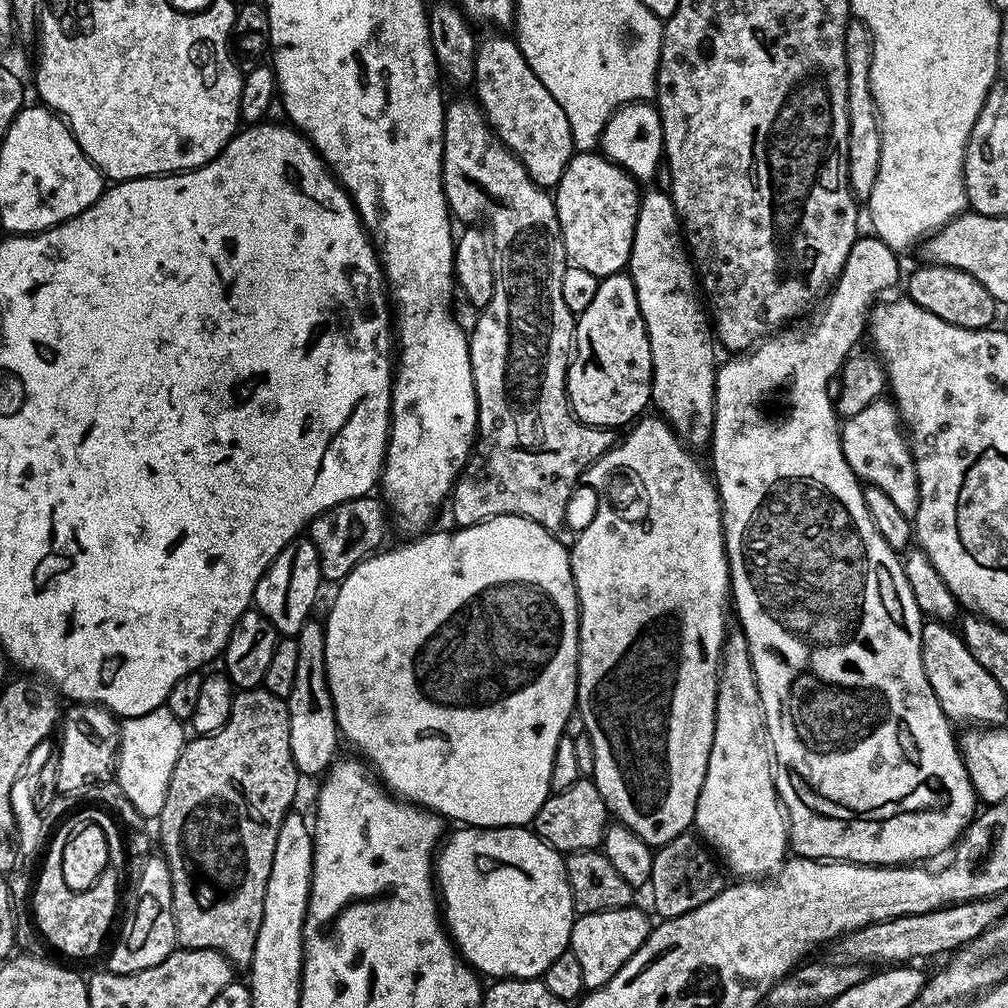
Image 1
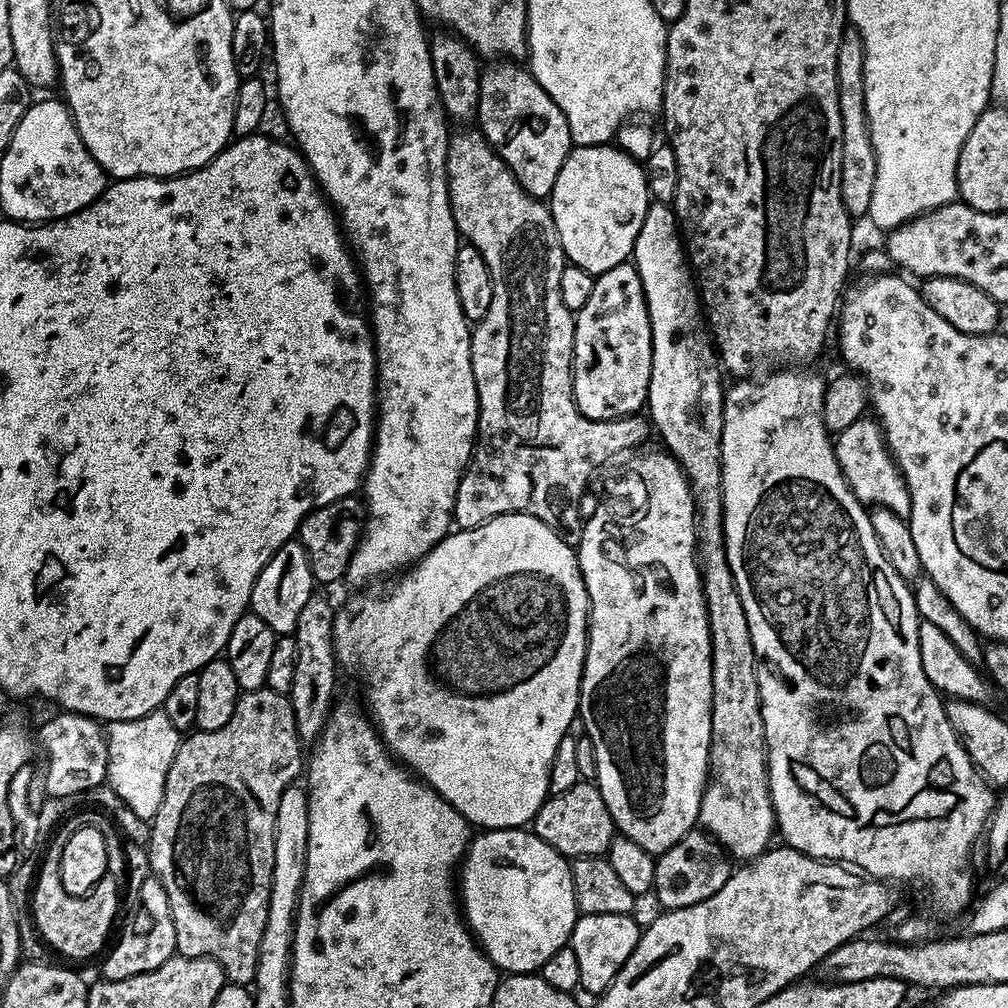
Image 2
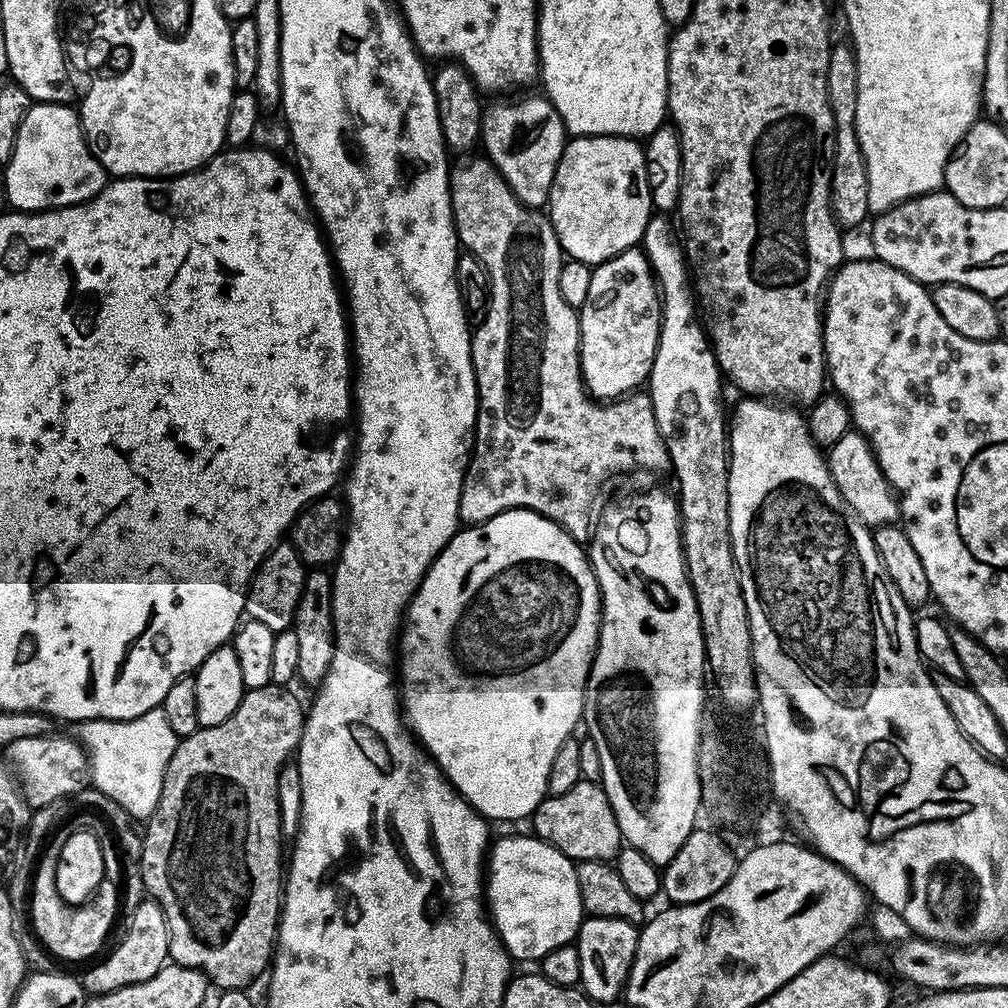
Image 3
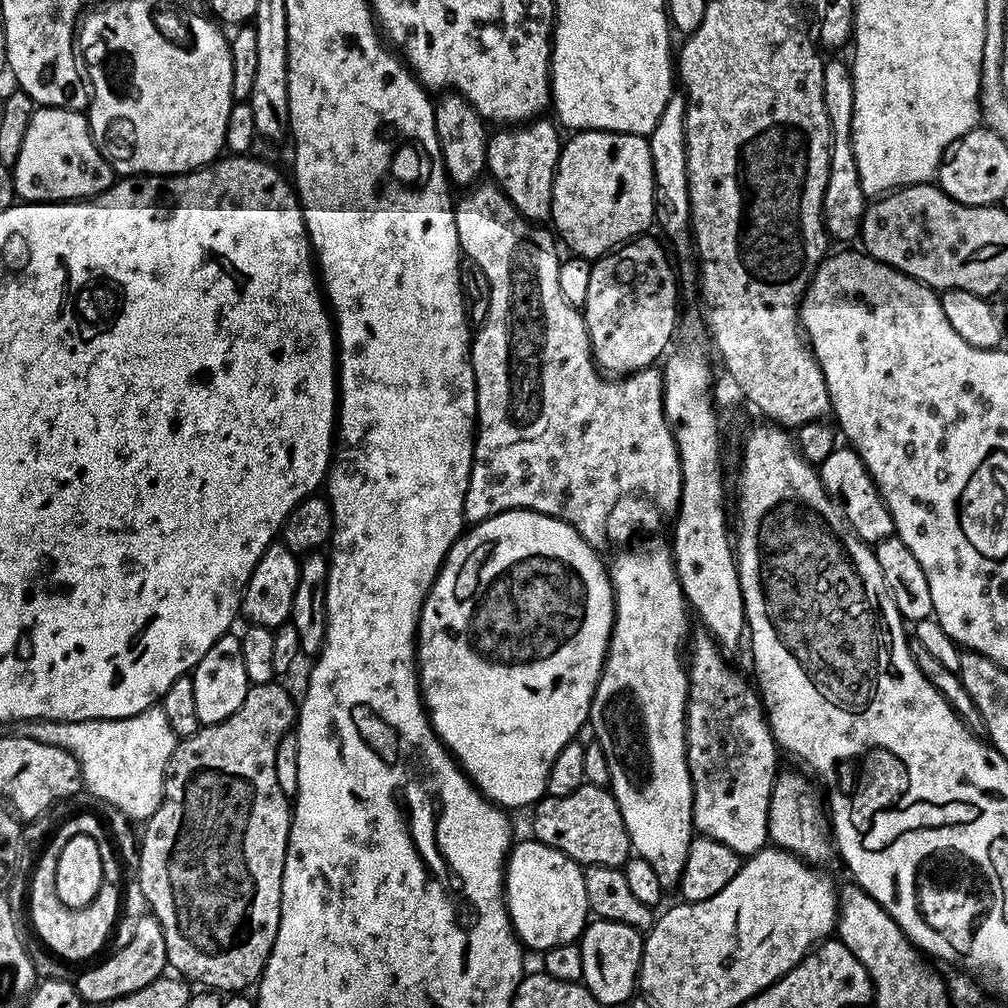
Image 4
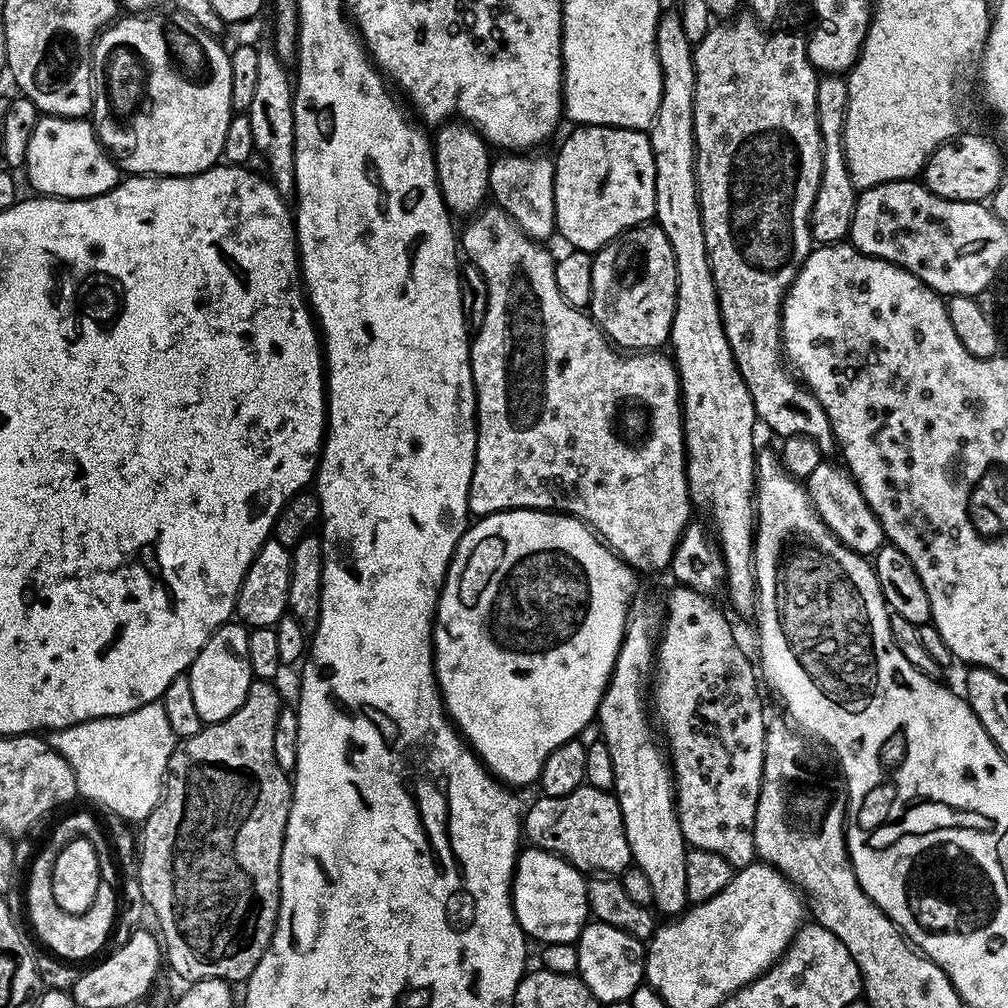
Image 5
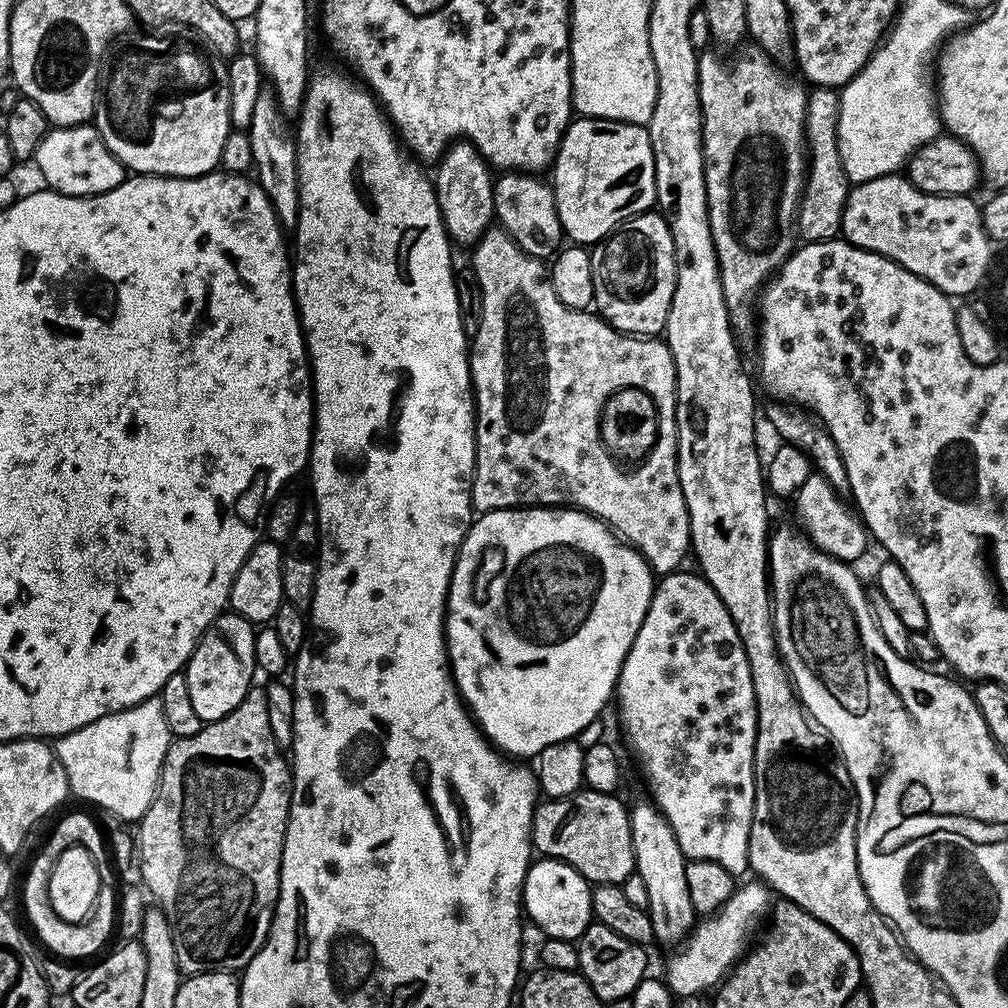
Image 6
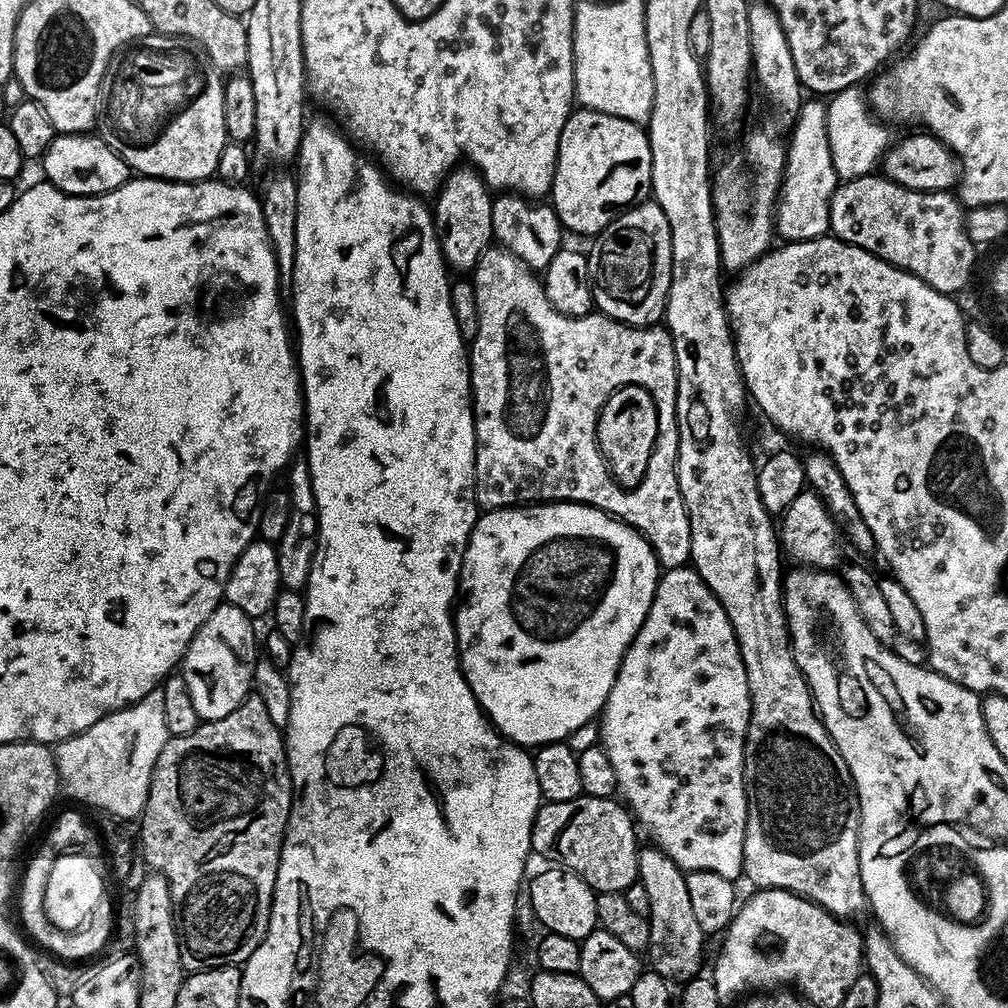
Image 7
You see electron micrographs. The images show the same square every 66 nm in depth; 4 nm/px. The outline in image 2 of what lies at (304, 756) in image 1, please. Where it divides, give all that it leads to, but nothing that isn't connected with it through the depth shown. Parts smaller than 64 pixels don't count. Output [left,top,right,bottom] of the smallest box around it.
[290,594,338,742]

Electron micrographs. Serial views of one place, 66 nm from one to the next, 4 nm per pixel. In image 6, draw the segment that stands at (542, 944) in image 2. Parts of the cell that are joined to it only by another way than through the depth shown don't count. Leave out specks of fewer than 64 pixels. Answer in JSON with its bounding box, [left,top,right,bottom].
[522,858,594,941]

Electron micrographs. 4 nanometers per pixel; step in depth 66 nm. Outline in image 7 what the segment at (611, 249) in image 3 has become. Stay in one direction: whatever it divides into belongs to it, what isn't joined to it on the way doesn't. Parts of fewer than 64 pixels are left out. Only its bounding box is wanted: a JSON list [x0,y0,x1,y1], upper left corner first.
[550,107,652,237]

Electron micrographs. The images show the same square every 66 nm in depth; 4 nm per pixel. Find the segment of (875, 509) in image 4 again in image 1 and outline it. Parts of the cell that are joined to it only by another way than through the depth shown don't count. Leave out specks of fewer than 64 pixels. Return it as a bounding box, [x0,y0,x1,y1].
[840,398,920,518]

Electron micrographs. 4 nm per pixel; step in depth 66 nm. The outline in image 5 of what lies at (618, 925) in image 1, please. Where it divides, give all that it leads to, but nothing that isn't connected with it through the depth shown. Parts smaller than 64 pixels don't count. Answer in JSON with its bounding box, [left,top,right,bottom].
[575,919,645,1006]

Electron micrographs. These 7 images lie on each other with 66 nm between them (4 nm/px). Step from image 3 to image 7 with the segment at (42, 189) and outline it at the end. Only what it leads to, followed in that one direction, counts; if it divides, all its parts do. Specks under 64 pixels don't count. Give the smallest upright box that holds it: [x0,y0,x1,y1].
[42,134,130,196]

